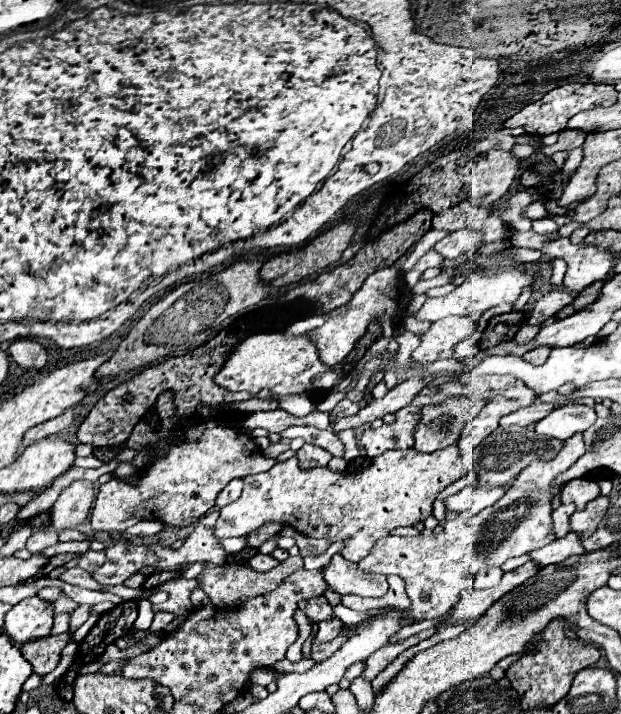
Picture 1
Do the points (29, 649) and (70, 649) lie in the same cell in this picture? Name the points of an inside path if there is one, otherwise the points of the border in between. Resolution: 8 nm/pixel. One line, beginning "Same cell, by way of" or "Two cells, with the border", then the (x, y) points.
Two cells, with the border (43, 677), (47, 674), (50, 674), (54, 669), (56, 669), (61, 659), (62, 650), (70, 642)

